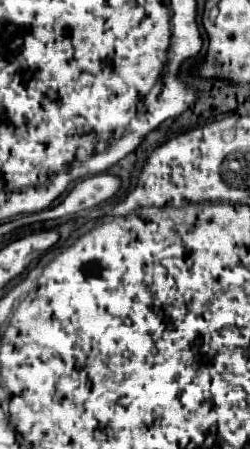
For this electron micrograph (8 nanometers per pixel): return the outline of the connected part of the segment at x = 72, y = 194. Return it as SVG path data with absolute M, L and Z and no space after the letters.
M96 174L96 176L84 178L66 194L66 198L58 206L40 211L43 213L41 222L59 219L66 217L66 214L74 214L74 212L98 206L100 202L114 196L118 186L120 186L120 178L110 174Z

